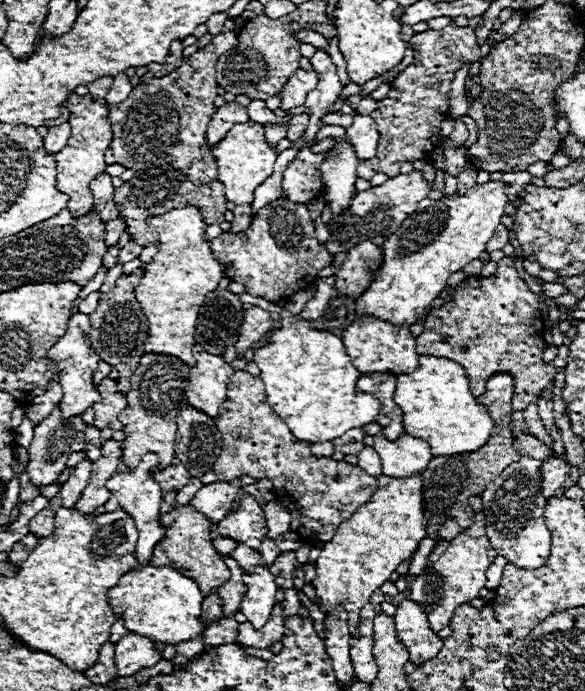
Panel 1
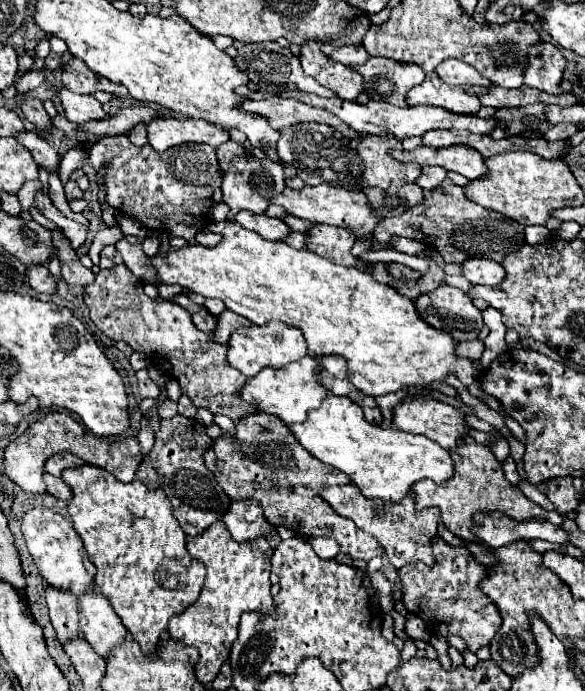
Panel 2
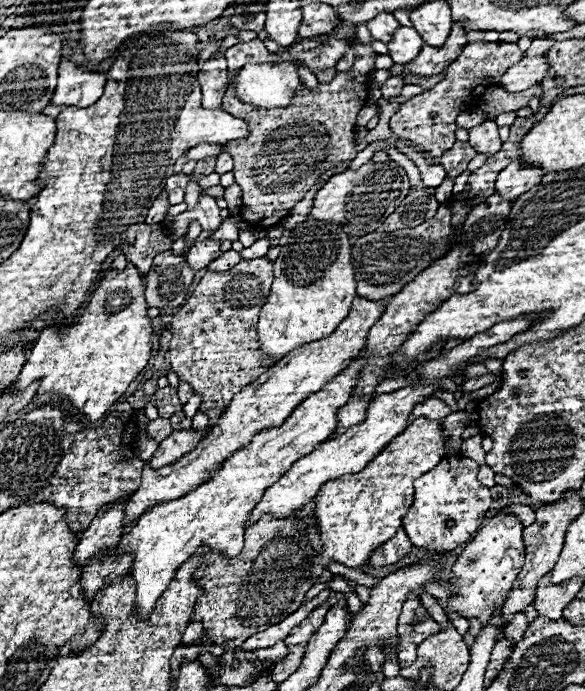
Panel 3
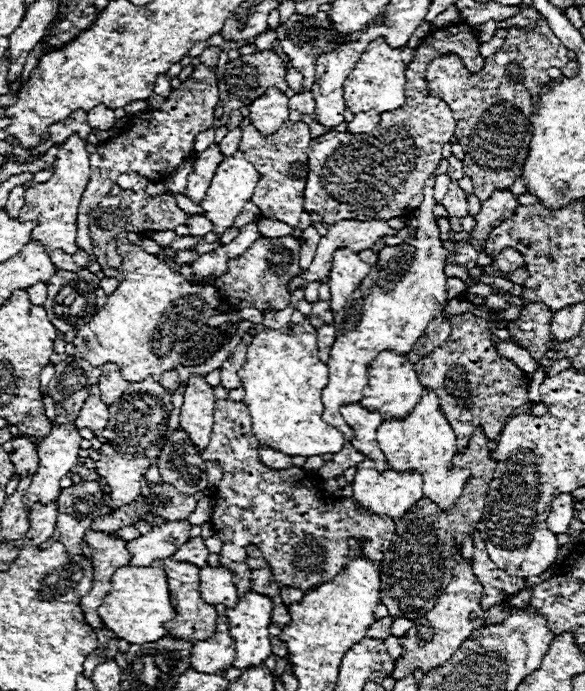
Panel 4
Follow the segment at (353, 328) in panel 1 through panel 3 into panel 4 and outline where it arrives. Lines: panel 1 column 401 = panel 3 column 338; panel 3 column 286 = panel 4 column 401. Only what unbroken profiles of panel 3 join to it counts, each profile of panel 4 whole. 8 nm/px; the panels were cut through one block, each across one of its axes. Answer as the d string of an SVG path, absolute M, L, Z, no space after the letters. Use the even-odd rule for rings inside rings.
M386 350L386 352L380 352L376 360L370 362L368 384L362 392L360 404L364 408L374 408L382 412L384 418L386 416L406 416L406 412L414 410L414 404L418 404L422 392L424 392L424 386L420 384L420 378L414 372L414 364L404 354Z

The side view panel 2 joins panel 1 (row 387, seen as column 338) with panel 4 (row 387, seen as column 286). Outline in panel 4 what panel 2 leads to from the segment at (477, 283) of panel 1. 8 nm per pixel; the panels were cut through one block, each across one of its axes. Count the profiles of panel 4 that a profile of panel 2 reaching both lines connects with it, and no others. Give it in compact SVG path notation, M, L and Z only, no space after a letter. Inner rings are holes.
M469 312L452 316L450 338L418 360L414 370L418 372L424 388L438 392L442 412L456 432L458 452L466 448L474 428L478 426L482 426L488 440L496 440L506 420L514 414L514 408L530 402L528 374L498 354L492 342L490 322Z

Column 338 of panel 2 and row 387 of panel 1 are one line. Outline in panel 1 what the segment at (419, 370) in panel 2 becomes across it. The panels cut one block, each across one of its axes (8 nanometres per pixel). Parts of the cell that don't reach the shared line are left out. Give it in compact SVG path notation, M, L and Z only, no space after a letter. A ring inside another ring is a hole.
M282 310L282 326L272 328L268 340L254 350L254 362L262 372L268 404L302 442L334 440L352 428L362 428L376 420L382 406L376 396L354 390L360 372L350 364L342 338L308 328L306 320L286 310Z

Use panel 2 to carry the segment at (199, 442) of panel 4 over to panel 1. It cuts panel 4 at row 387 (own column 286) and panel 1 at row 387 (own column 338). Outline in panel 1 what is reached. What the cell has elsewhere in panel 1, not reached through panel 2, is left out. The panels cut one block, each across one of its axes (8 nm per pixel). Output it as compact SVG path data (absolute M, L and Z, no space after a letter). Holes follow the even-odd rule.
M202 346L194 348L194 356L196 366L190 368L186 400L194 404L194 408L202 408L202 412L216 418L220 406L226 400L226 386L234 374L234 368L224 362L222 356L202 350Z

